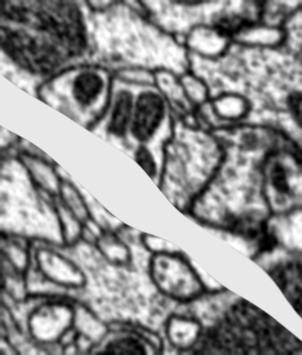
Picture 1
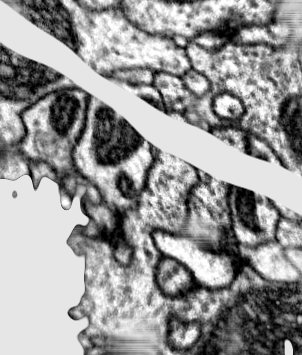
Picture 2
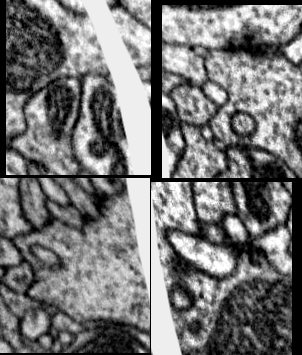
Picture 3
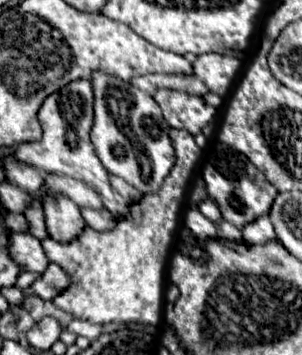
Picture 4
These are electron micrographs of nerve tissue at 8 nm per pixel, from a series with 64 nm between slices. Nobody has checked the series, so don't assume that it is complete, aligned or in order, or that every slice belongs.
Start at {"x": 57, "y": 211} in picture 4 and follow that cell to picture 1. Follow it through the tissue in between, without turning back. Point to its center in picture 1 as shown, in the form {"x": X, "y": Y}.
{"x": 43, "y": 174}

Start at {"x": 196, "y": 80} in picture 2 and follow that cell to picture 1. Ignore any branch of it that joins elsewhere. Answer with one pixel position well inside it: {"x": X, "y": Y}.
{"x": 197, "y": 92}

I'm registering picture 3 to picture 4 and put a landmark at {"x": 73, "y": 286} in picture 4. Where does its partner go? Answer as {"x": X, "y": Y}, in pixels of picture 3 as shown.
{"x": 49, "y": 282}

